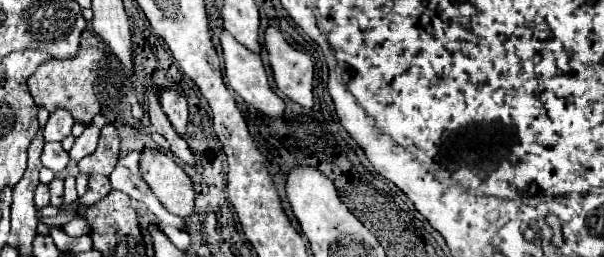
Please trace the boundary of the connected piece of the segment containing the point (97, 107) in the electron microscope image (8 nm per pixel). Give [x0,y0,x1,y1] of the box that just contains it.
[27,47,109,125]

